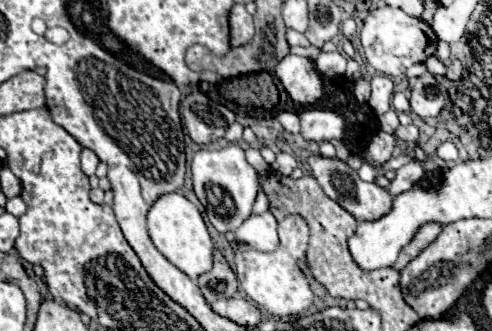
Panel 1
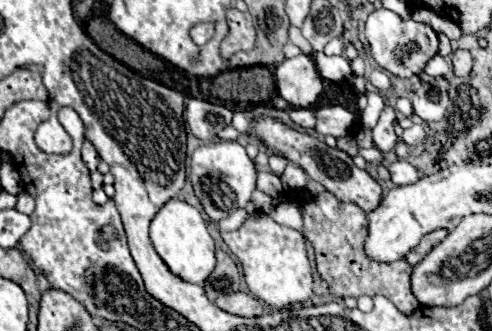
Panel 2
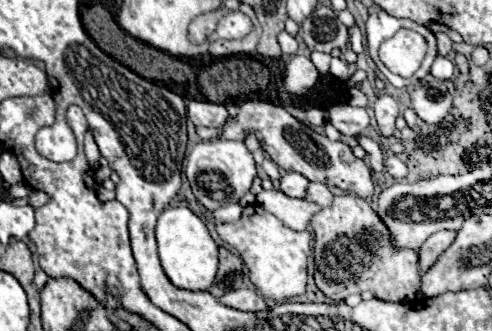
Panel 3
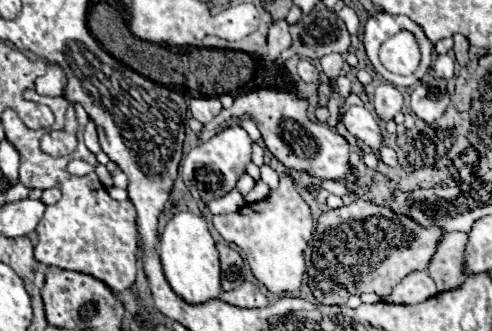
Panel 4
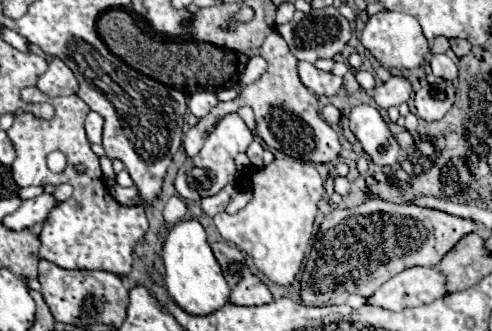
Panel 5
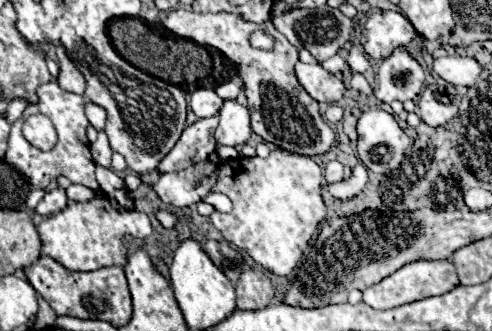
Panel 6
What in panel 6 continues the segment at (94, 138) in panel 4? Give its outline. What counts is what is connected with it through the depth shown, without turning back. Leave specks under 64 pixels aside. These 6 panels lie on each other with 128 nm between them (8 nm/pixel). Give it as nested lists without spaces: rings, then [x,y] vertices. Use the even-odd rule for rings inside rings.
[[[88,102],[88,104],[86,104],[86,116],[88,116],[88,122],[90,122],[98,132],[104,130],[104,124],[106,124],[106,112],[104,112],[104,108]]]

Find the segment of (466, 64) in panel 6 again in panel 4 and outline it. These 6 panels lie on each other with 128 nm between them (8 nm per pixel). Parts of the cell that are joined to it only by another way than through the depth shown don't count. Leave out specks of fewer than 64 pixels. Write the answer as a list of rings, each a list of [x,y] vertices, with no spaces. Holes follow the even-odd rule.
[[[446,54],[438,56],[436,62],[434,62],[434,72],[440,78],[446,78],[446,80],[452,78],[454,76],[454,60],[450,56],[446,56]]]

